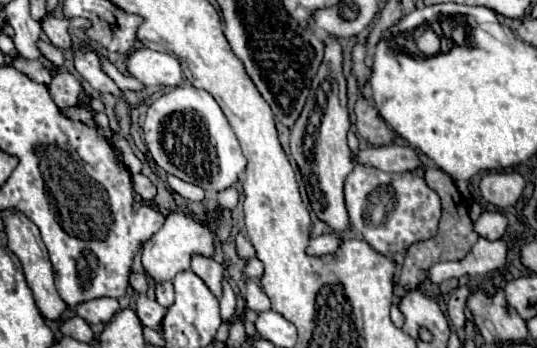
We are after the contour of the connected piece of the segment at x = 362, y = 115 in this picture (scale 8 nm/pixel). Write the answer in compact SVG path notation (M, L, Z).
M362 92L358 96L358 100L356 100L354 112L356 112L356 128L358 128L358 134L370 146L386 146L386 144L390 144L394 140L396 134L380 118L376 106L366 96L362 96Z

